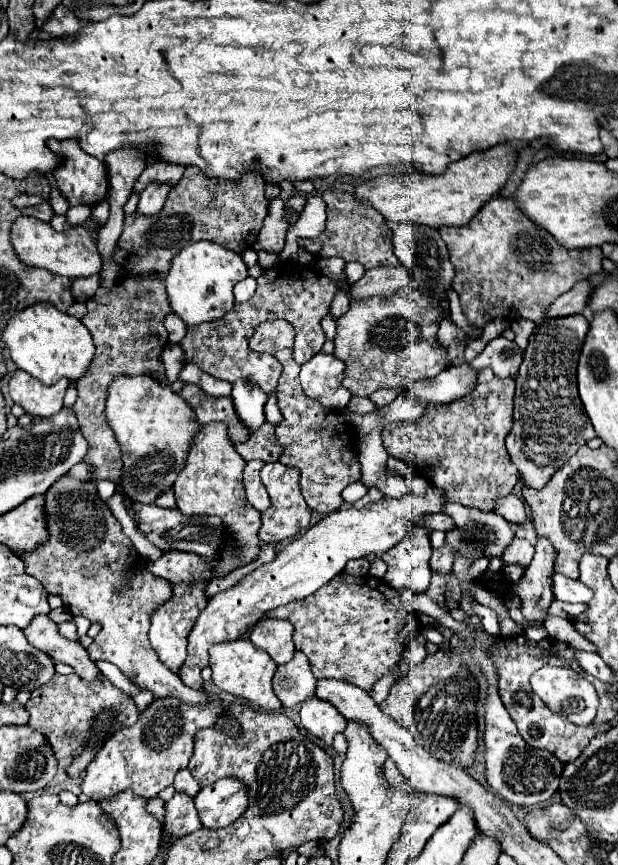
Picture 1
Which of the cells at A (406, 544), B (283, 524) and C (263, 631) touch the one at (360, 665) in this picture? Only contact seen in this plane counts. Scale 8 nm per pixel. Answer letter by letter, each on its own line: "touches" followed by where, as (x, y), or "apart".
A: touches (389, 585)
B: apart
C: touches (290, 623)

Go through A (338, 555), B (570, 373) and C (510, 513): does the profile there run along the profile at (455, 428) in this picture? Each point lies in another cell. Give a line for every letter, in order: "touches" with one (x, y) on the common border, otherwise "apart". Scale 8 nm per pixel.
A: touches (439, 490)
B: touches (513, 405)
C: touches (498, 498)

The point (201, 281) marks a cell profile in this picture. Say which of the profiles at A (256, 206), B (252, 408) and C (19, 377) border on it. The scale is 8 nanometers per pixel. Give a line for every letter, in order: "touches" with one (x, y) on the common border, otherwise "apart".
A: touches (199, 241)
B: apart
C: apart

